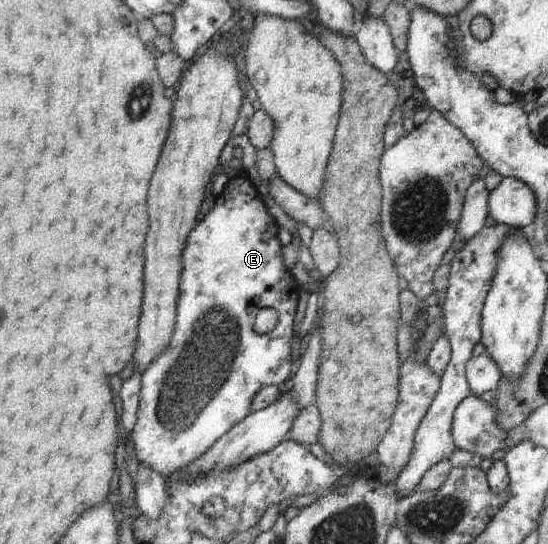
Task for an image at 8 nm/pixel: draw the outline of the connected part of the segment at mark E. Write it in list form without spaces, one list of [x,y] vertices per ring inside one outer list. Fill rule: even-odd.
[[[242,172],[232,177],[225,185],[223,191],[215,199],[215,206],[208,214],[202,218],[201,222],[196,223],[192,232],[188,234],[184,252],[182,252],[182,274],[180,274],[180,288],[178,293],[178,304],[176,313],[176,324],[174,334],[168,348],[156,356],[156,360],[148,365],[141,376],[140,400],[137,412],[137,421],[133,432],[130,434],[134,442],[135,460],[142,466],[148,466],[150,470],[156,470],[165,479],[174,472],[188,466],[192,461],[202,456],[225,432],[228,432],[235,424],[244,420],[252,412],[252,397],[258,394],[260,388],[264,386],[287,386],[289,379],[294,374],[297,364],[292,362],[292,338],[294,338],[294,315],[300,297],[298,282],[292,276],[290,270],[284,266],[282,258],[282,245],[278,240],[279,225],[274,217],[268,214],[265,202],[263,201],[262,190],[259,189],[249,176]],[[250,308],[262,310],[274,310],[278,314],[278,324],[274,326],[272,332],[268,334],[256,334],[252,324],[248,324],[250,318]]]

